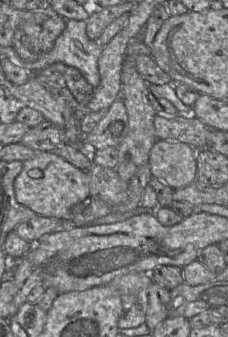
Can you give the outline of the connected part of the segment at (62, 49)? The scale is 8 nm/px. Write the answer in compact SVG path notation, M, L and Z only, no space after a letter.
M68 19L53 48L49 52L42 53L32 64L26 65L26 70L32 76L33 73L53 63L63 63L79 70L87 82L96 88L100 84L98 58L103 47L88 38L86 21Z

